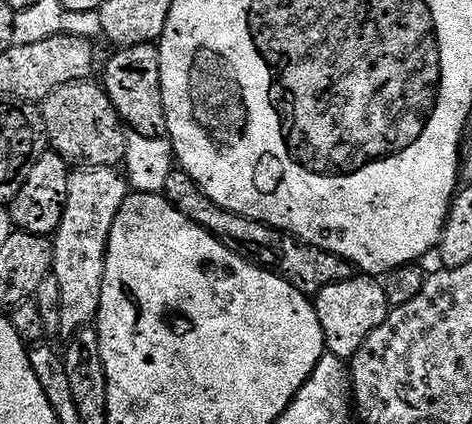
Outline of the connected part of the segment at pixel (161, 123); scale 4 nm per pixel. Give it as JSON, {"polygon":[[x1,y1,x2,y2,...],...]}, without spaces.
{"polygon":[[152,44,125,46,115,53,104,70,104,78,102,77,104,91,110,96,114,108,135,133,145,136,167,135,168,117,163,100,159,49]]}

